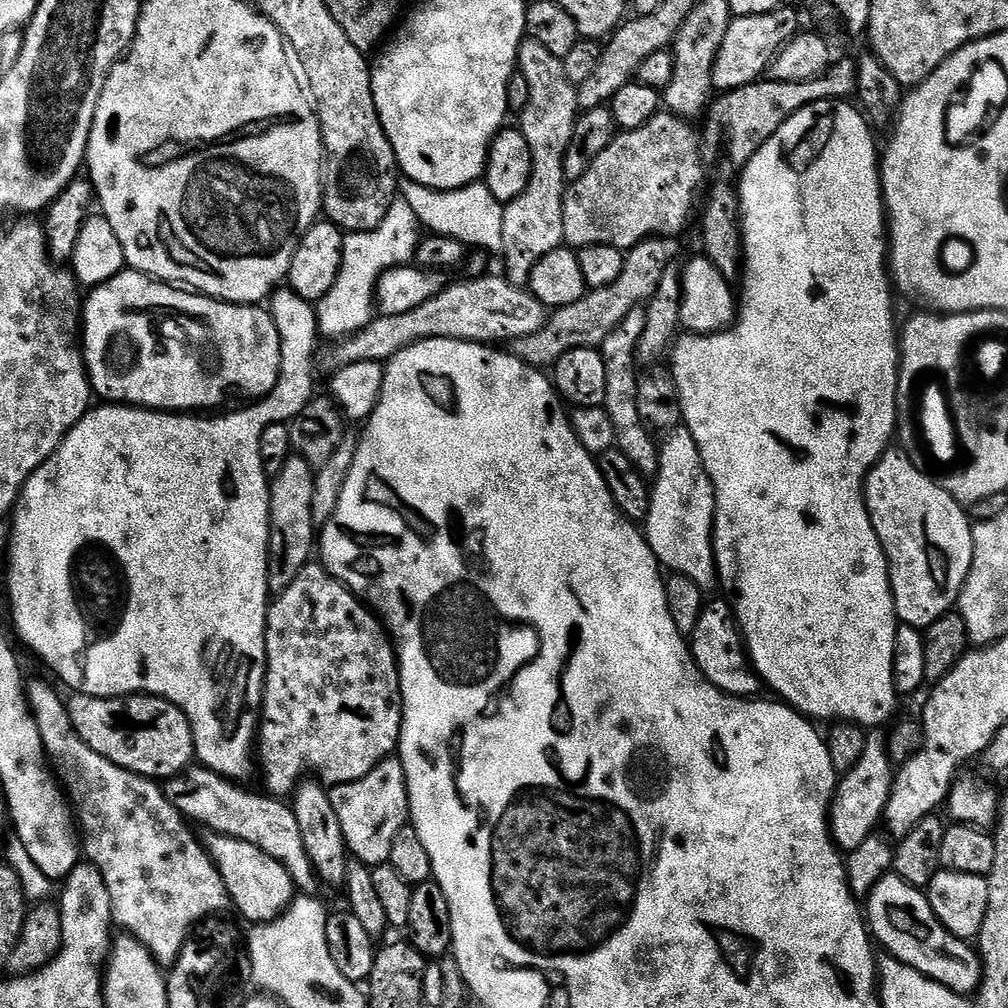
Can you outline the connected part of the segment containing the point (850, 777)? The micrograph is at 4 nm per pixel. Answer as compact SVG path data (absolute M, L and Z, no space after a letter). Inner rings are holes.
M880 730L869 731L866 750L862 750L858 766L839 777L836 790L832 793L830 831L832 843L841 853L847 854L862 846L862 842L877 831L876 823L879 825L884 819L884 808L892 793L893 779L894 765L888 757L887 735Z

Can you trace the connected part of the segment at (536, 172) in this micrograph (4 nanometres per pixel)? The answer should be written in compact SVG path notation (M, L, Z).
M526 38L520 43L518 71L530 82L530 102L524 112L519 113L518 127L530 146L532 173L526 190L518 198L504 205L502 218L502 246L504 247L503 271L512 284L527 285L534 266L550 250L564 244L564 159L574 134L578 109L576 107L577 85L566 78L566 70L561 57L550 54L542 42Z

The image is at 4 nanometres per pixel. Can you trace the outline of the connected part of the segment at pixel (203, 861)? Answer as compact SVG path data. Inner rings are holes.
M29 679L26 684L28 705L34 722L38 722L38 734L42 734L44 755L78 821L82 833L82 852L87 863L93 864L110 890L112 919L117 929L133 936L161 966L170 966L178 958L190 933L205 918L215 917L229 907L228 891L222 874L217 870L212 855L203 843L196 841L189 821L164 797L163 787L157 781L139 776L122 766L114 766L102 754L94 754L74 730L70 722L65 697L56 693L55 683Z

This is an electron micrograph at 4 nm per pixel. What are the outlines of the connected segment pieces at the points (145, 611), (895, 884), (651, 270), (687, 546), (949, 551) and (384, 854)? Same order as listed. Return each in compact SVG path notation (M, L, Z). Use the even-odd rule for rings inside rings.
M280 286L273 291L270 297L270 311L274 318L274 326L278 330L278 338L280 339L280 349L282 350L282 362L280 363L280 377L274 386L274 390L270 390L268 396L259 397L249 408L240 408L237 412L228 412L225 416L216 416L220 414L177 414L174 412L162 412L150 408L141 408L139 406L125 406L123 404L105 403L104 408L93 407L74 427L64 435L63 442L58 446L58 450L54 455L44 463L44 465L34 473L33 476L24 483L24 488L20 492L20 500L16 503L12 520L12 541L8 544L8 600L12 603L12 624L16 627L18 635L24 639L24 644L57 676L55 679L61 685L69 684L72 687L71 691L76 694L86 696L115 696L117 698L127 698L133 694L147 694L150 696L160 696L163 700L169 700L174 706L178 706L186 714L186 718L192 724L194 730L194 742L196 743L196 760L210 771L218 773L220 776L227 776L233 782L244 782L244 779L251 774L252 768L254 772L254 745L258 740L258 717L262 712L264 702L264 675L268 669L268 659L266 658L266 622L268 621L268 606L270 603L270 593L267 586L267 560L268 560L268 535L270 534L270 477L264 473L262 466L262 454L260 453L260 439L262 438L262 430L266 426L274 426L275 424L288 424L298 414L302 414L302 410L307 406L317 395L316 380L312 377L312 371L316 368L316 360L318 364L318 352L316 356L316 347L322 343L320 335L320 327L316 321L316 304L311 300L302 298L298 293L293 292L287 286ZM92 536L96 536L96 540L108 540L108 544L112 544L112 548L116 548L116 552L120 552L120 560L124 560L124 564L128 564L128 576L132 576L132 608L128 608L128 621L124 623L124 629L120 631L120 636L116 636L116 640L108 640L108 644L100 644L100 648L88 648L88 635L82 632L82 618L78 618L78 610L68 603L68 556L72 556L72 548L76 548L76 544L80 544L80 540L92 540Z
M890 874L874 886L866 898L866 923L875 943L879 947L881 944L887 955L945 984L951 992L972 994L980 987L982 965L977 949L969 941L950 934L950 930L938 922L927 895L908 885L901 876Z
M649 238L627 249L624 257L624 269L618 274L615 282L605 288L593 288L584 293L578 302L565 308L555 309L547 317L542 330L534 334L526 334L526 338L511 341L512 355L520 359L523 364L541 370L551 369L566 354L575 348L599 349L606 338L630 314L630 310L647 305L652 299L654 290L658 290L658 282L662 282L662 274L673 263L672 252L668 249L669 241L664 238Z
M683 426L675 428L667 433L663 440L659 445L658 470L650 484L648 518L643 521L642 531L648 540L650 550L654 550L656 560L669 573L690 578L690 582L694 582L699 588L711 590L713 587L715 589L718 577L716 559L712 549L712 523L716 513L716 491L710 482L710 474L706 474L702 454L698 454L698 442L694 442L694 434L690 434L688 428Z
M896 446L889 447L888 451L880 456L880 461L868 472L868 479L864 482L864 502L868 506L872 525L878 534L878 542L888 559L888 581L892 583L892 597L896 607L897 621L900 624L909 624L923 630L934 622L938 622L938 618L942 618L947 612L953 611L957 607L960 591L970 574L970 566L972 565L972 530L974 524L966 511L965 505L959 504L949 492L942 490L942 486L938 486L936 479L931 475L928 477L916 464L919 463L909 456L907 452Z
M398 758L386 759L370 770L366 778L335 785L330 795L334 802L334 814L338 814L338 822L342 822L342 834L348 843L349 853L361 864L375 866L388 863L394 834L405 828L410 820L404 763Z

